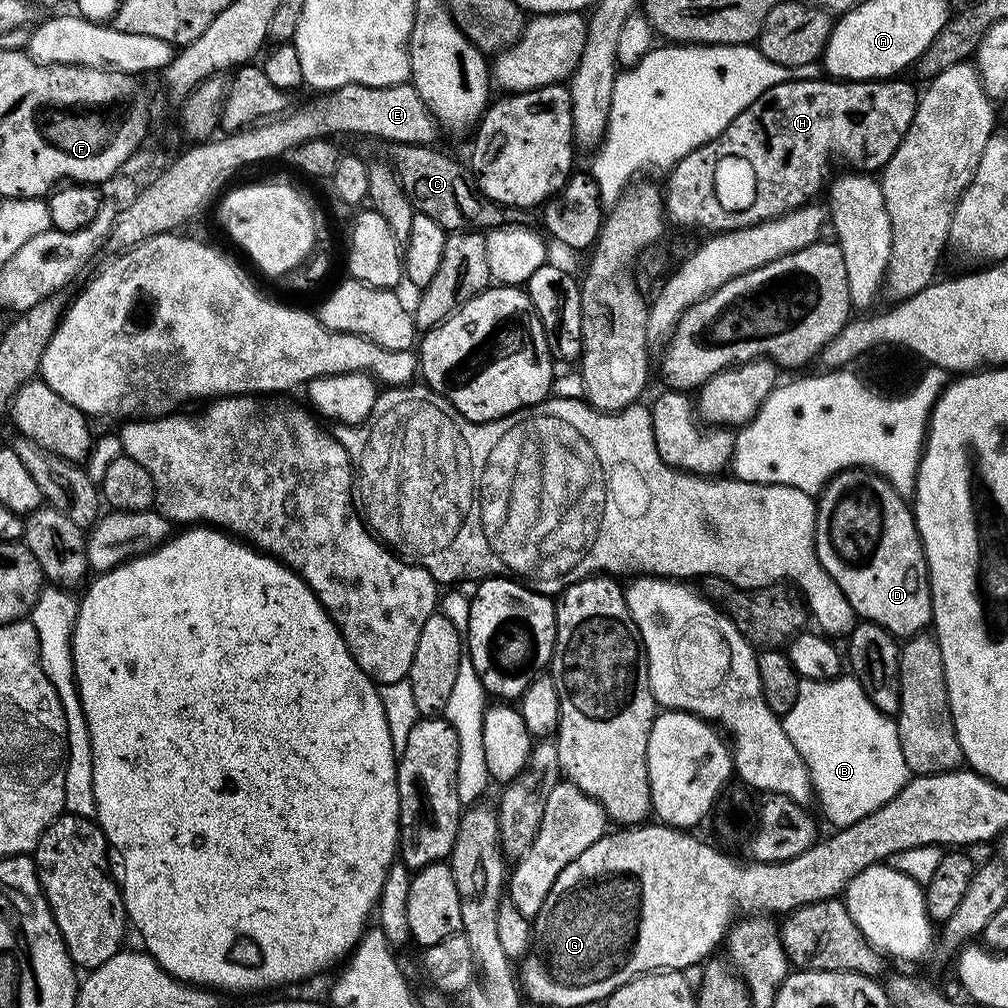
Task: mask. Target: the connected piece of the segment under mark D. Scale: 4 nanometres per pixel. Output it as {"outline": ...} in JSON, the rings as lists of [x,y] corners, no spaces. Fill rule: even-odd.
{"outline":[[[848,468],[844,472],[837,472],[825,484],[824,491],[819,493],[816,506],[816,557],[822,570],[826,570],[826,574],[830,574],[830,578],[834,578],[834,582],[838,582],[838,590],[842,590],[842,594],[846,594],[846,602],[850,602],[850,606],[856,611],[860,620],[874,622],[897,638],[907,638],[923,633],[931,625],[932,587],[928,585],[928,563],[924,557],[924,547],[920,545],[920,531],[916,528],[916,518],[909,501],[901,496],[896,487],[883,476],[877,476],[871,470]]]}

